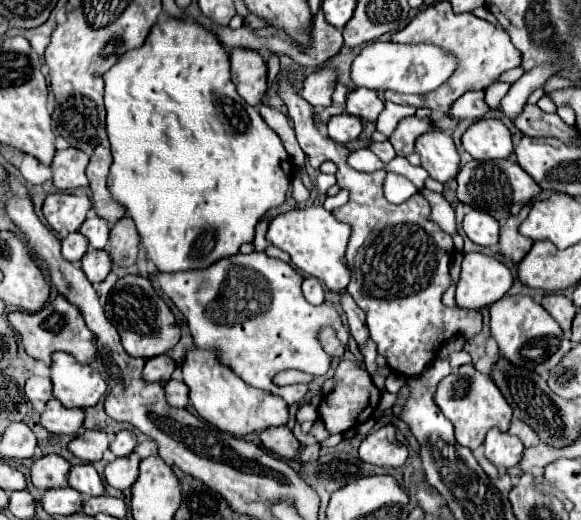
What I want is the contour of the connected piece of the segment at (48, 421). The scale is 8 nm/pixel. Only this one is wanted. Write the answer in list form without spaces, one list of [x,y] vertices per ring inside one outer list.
[[[55,397],[47,401],[45,411],[41,413],[41,425],[49,433],[57,435],[75,435],[83,425],[83,409],[65,409]]]

